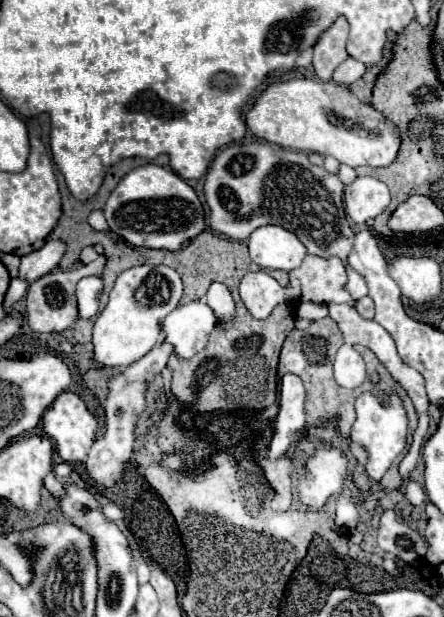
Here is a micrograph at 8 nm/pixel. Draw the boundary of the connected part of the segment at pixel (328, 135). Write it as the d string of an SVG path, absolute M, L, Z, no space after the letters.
M289 79L289 81L273 83L261 93L255 107L249 109L245 119L247 119L249 131L269 143L275 143L285 149L295 149L295 151L331 155L339 163L345 163L349 167L359 167L359 165L387 167L395 161L401 145L399 129L395 129L393 121L387 121L369 103L361 103L361 99L357 99L357 95L349 91L345 85L339 85L333 81L323 83L313 79Z

